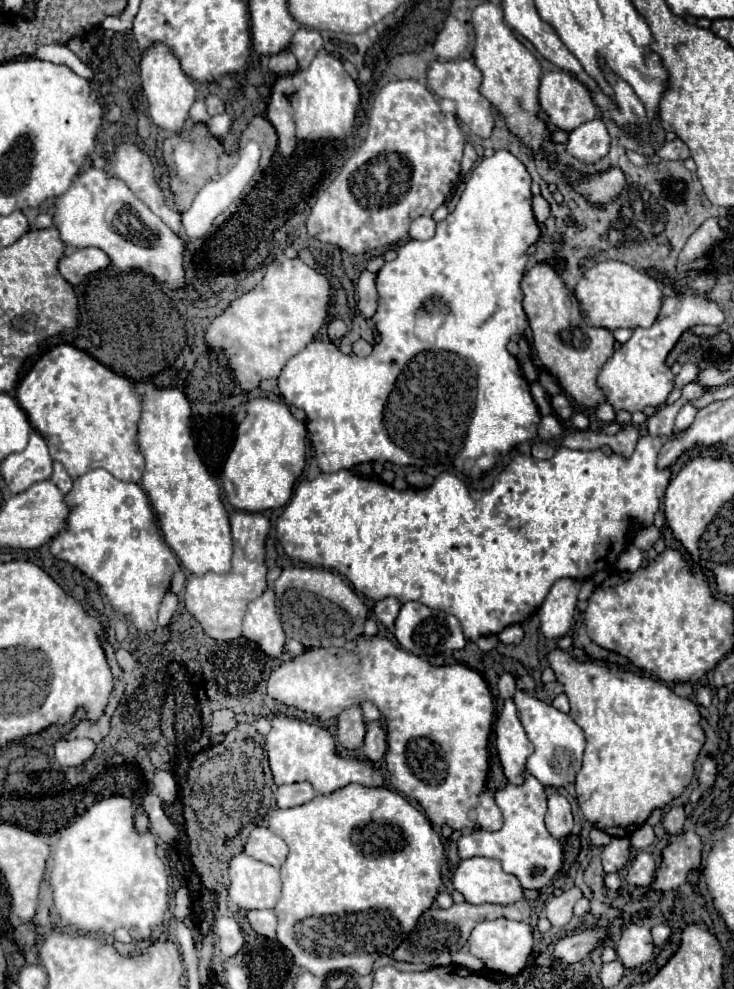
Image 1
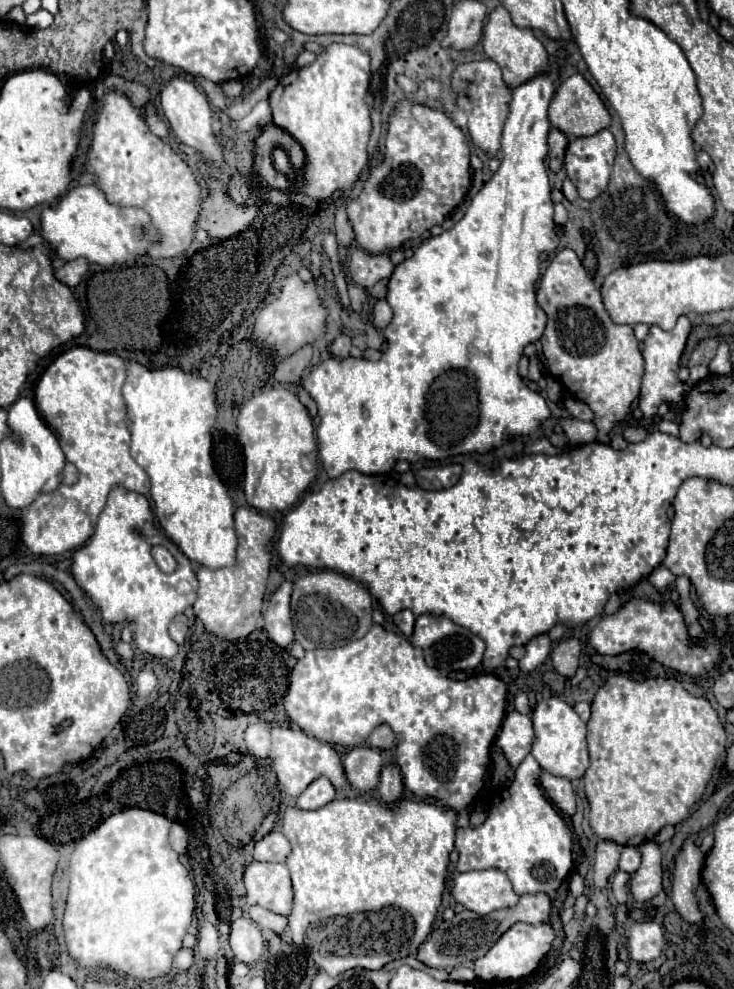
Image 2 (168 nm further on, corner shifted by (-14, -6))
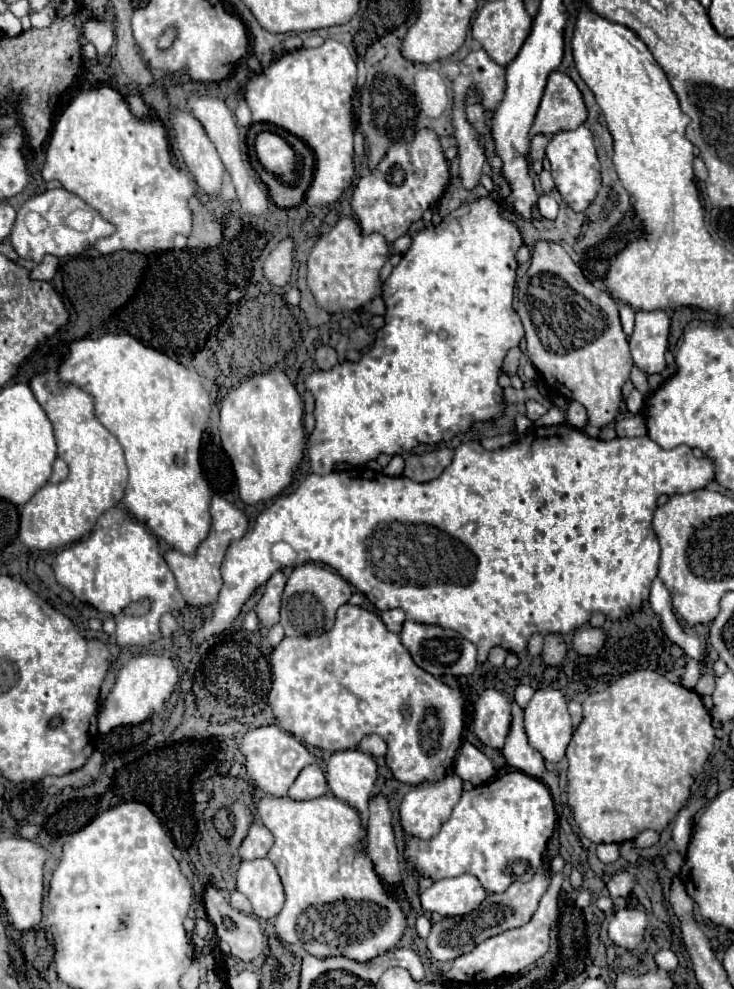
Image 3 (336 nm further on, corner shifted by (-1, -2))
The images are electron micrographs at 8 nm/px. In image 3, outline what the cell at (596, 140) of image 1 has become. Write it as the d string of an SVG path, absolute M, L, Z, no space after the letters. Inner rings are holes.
M583 124L575 130L557 132L553 140L547 144L547 158L551 162L555 188L559 190L563 202L575 212L585 210L595 200L601 188L601 164L599 164L597 150L593 144L593 134Z

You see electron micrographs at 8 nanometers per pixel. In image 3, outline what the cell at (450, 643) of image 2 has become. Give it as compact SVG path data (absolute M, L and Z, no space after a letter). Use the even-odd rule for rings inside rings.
M407 620L401 630L401 642L413 656L413 662L437 678L439 676L467 676L475 670L477 648L469 640L461 638L461 634L457 634L455 630Z

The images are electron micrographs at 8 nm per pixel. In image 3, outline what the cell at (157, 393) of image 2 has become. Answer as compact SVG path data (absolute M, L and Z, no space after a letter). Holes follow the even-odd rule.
M103 334L95 340L73 340L69 344L67 360L57 370L57 378L65 386L75 384L85 390L93 398L97 420L121 442L129 466L129 484L121 504L171 548L183 554L193 554L211 528L211 488L205 482L199 464L201 434L209 420L211 398L201 386L201 376L187 370L177 360L147 348L129 334Z

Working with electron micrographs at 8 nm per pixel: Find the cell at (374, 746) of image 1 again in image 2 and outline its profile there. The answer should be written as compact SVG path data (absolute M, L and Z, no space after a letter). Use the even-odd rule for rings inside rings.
M384 764L378 786L382 802L396 802L402 794L402 774L396 764Z

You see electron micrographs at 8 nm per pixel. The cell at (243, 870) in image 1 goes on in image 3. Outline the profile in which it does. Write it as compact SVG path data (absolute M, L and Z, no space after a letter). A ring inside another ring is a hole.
M269 858L241 862L237 870L237 890L245 894L253 906L253 914L271 920L285 904L283 884Z

